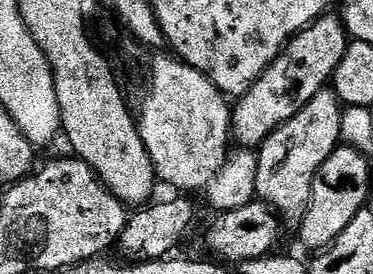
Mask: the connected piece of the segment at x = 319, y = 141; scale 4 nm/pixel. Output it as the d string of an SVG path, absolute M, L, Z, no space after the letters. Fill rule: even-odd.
M323 89L320 93L316 93L316 97L312 97L312 101L308 101L308 105L304 105L304 109L300 109L300 113L296 113L296 117L284 121L284 125L277 127L262 142L262 146L257 148L258 168L256 169L255 196L261 202L267 203L269 207L273 207L285 222L287 219L288 222L294 223L293 225L301 224L306 207L310 204L312 181L320 165L328 161L330 154L342 143L340 125L343 110L343 104L339 103L337 93L333 89Z

